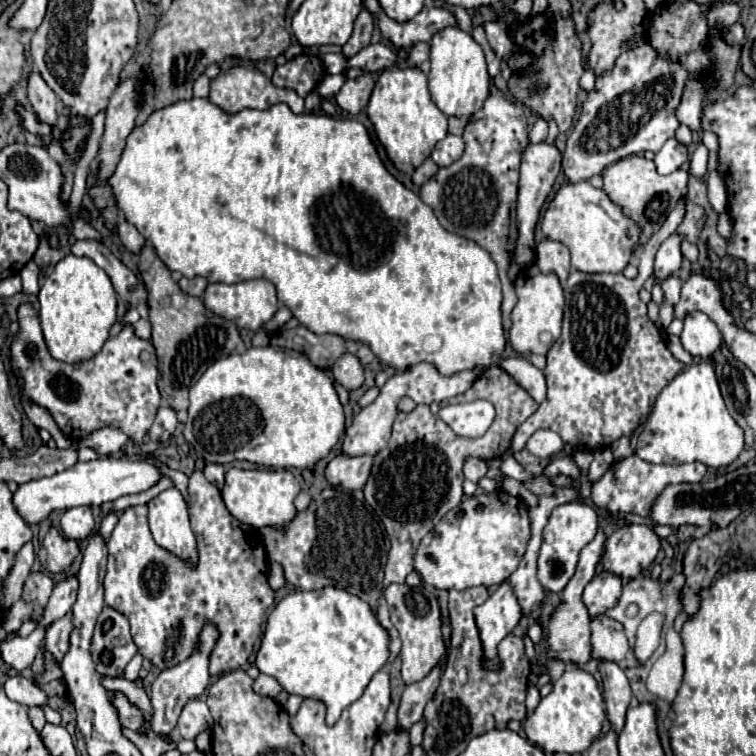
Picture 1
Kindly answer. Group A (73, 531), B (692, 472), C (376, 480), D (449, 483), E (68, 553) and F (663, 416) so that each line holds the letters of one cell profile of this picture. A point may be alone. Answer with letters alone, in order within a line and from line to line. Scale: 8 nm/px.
A
B
C D
E
F

